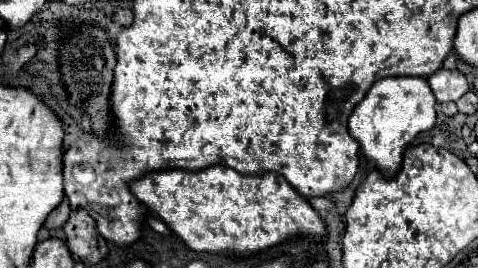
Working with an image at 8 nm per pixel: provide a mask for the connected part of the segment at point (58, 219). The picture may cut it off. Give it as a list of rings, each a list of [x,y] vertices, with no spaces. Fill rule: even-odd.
[[[63,197],[63,201],[61,201],[61,205],[47,217],[47,227],[49,229],[57,229],[57,227],[63,227],[65,223],[67,223],[67,219],[69,219],[69,201]]]

